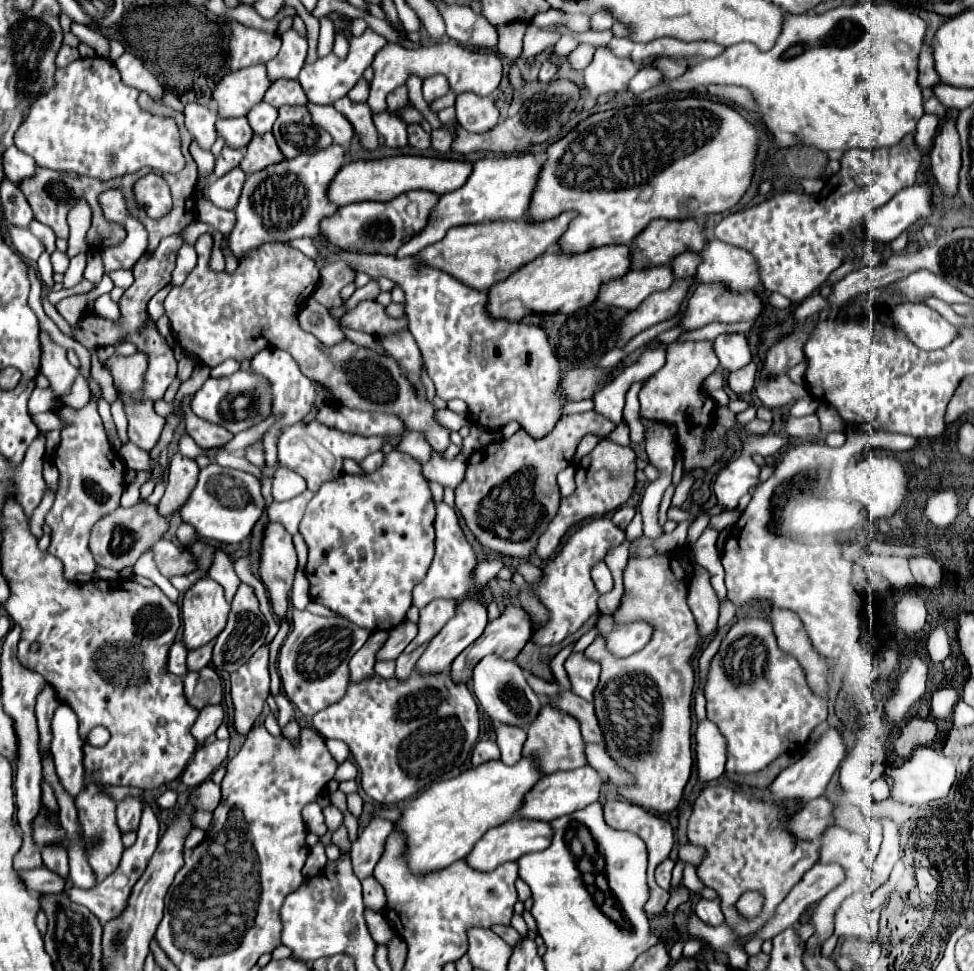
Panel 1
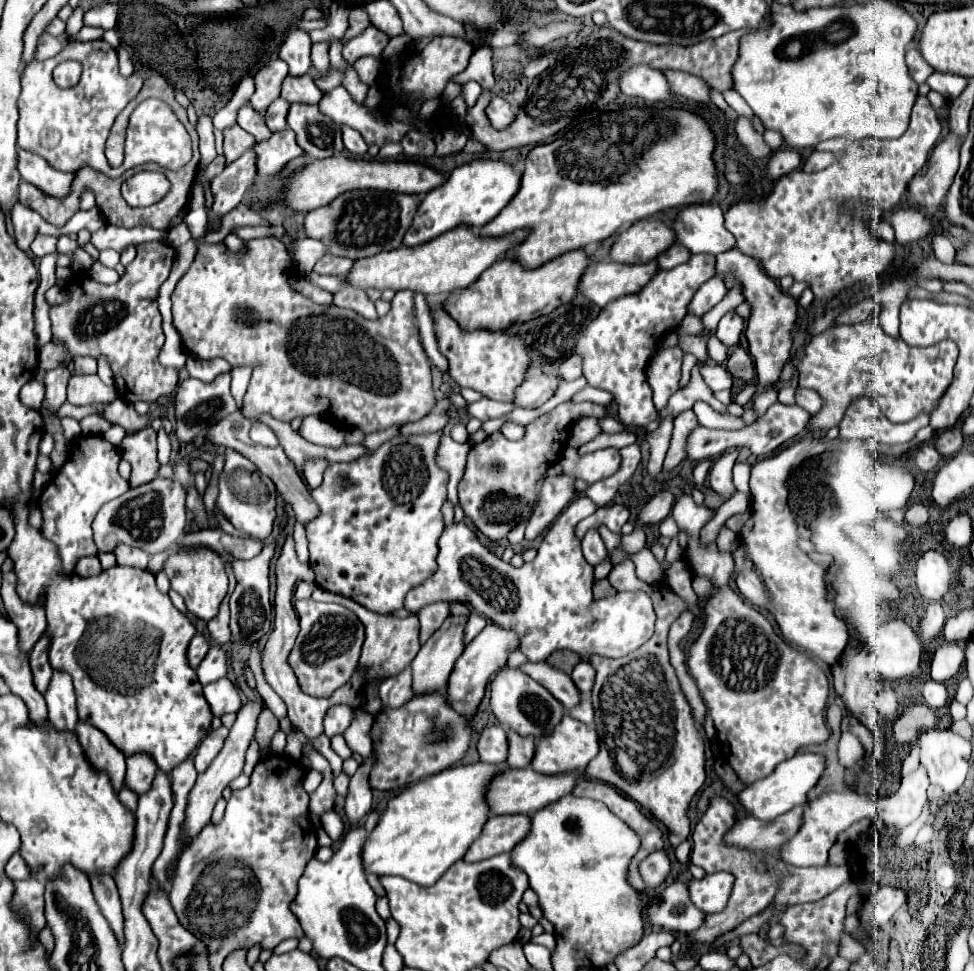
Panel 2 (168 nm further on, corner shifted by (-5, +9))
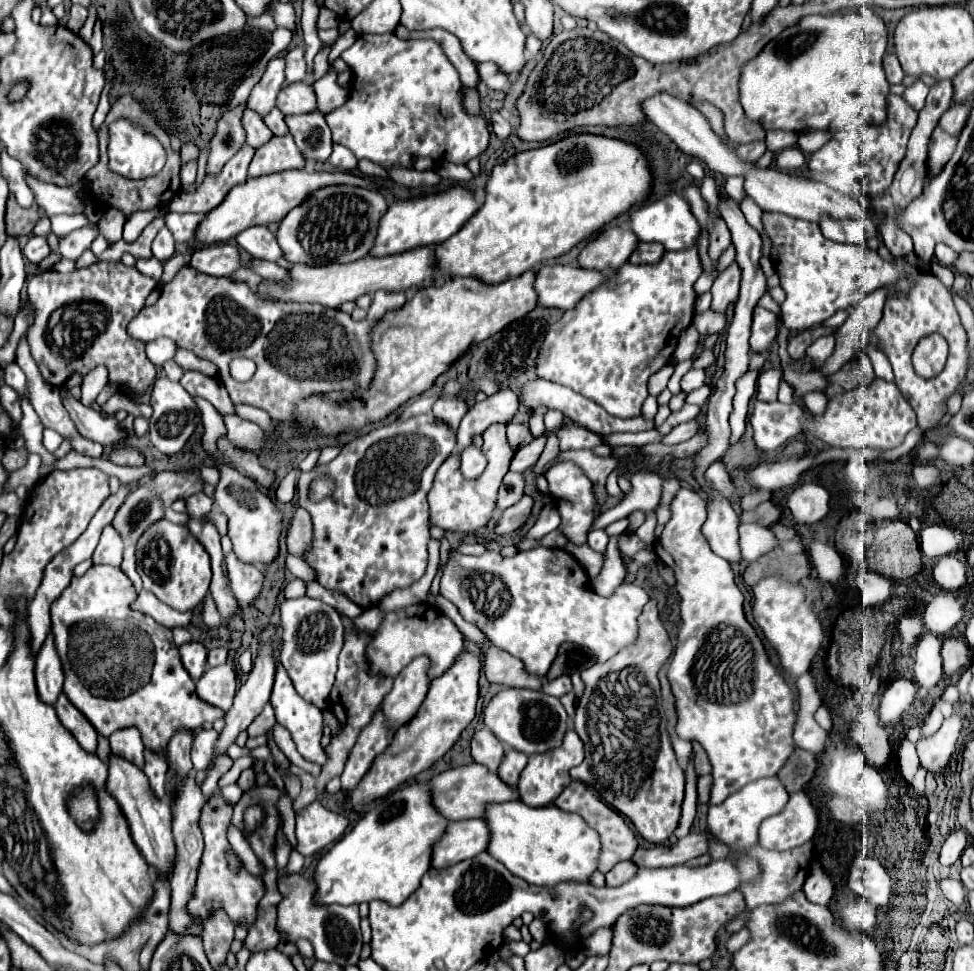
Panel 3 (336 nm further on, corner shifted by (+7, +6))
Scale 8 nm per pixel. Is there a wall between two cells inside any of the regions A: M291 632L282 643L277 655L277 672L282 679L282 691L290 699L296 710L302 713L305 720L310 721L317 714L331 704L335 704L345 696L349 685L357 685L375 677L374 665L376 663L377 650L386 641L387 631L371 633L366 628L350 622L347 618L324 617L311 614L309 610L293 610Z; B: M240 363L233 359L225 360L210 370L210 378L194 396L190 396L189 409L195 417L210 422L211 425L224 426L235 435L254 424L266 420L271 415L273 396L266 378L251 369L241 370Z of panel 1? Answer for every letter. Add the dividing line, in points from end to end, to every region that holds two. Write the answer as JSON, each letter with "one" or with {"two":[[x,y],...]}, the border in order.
{"A":{"two":[[371,633],[347,663],[348,672],[346,676],[349,684]]},"B":{"two":[[239,369],[222,377],[210,377]]}}

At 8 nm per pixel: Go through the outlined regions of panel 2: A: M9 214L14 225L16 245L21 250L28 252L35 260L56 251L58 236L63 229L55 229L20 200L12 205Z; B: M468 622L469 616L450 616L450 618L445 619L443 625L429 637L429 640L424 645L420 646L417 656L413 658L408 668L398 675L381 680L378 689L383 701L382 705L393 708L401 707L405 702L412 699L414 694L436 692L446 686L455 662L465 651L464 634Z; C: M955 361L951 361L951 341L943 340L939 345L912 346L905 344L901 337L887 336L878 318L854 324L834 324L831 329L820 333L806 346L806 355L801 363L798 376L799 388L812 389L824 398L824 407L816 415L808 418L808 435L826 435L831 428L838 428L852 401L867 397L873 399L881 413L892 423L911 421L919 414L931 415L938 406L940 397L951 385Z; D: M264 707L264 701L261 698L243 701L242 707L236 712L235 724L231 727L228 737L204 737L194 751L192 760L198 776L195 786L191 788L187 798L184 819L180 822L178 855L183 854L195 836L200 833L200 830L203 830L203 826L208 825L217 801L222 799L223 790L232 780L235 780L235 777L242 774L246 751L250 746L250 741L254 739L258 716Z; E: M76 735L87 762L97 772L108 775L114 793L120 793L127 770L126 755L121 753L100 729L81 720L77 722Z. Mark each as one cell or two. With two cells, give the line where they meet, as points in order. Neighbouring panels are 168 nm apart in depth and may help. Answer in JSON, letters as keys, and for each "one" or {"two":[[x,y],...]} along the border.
{"A":{"two":[[57,236],[51,233],[38,234],[29,243],[29,252]]},"B":{"two":[[410,665],[412,680],[413,694]]},"C":"one","D":{"two":[[227,737],[223,741],[223,746],[206,769],[198,774]]},"E":"one"}

